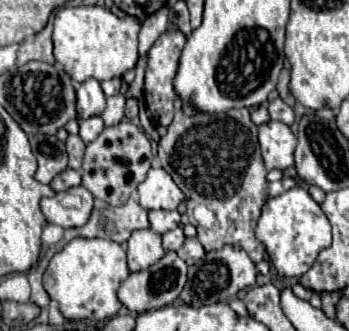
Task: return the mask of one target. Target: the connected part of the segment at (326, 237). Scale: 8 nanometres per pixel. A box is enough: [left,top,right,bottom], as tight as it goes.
[256,187,332,277]

